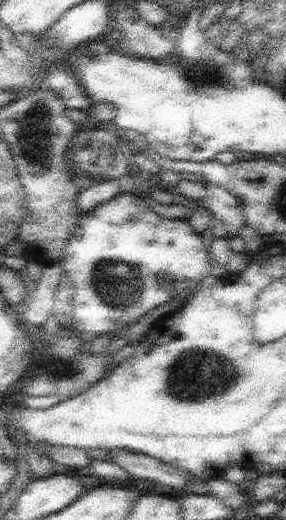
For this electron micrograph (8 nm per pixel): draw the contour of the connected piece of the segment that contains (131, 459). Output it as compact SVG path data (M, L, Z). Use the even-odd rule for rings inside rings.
M121 448L110 449L107 454L109 461L118 464L134 478L156 480L160 484L172 486L174 490L178 490L176 495L188 492L185 486L190 480L198 481L193 474L189 474L183 468L170 466L150 455Z

